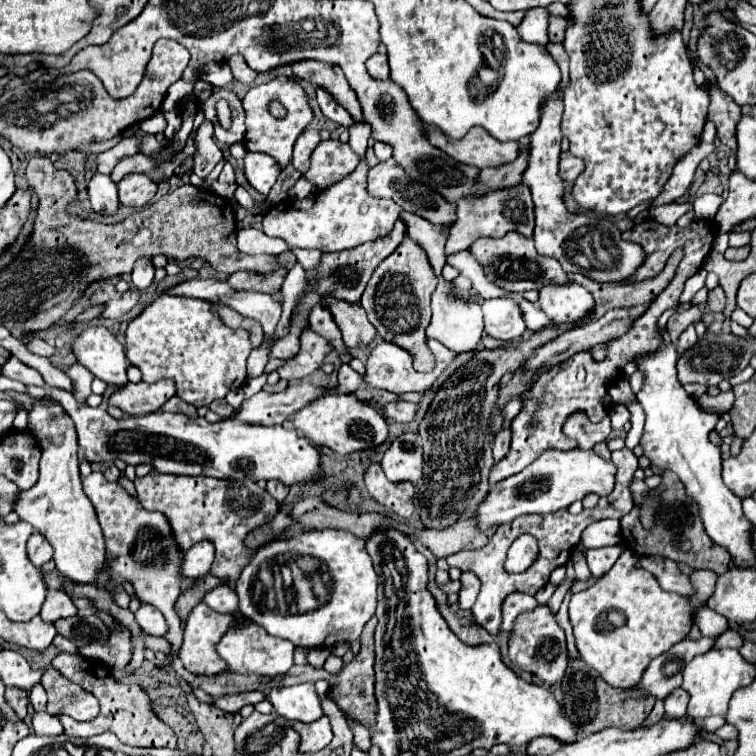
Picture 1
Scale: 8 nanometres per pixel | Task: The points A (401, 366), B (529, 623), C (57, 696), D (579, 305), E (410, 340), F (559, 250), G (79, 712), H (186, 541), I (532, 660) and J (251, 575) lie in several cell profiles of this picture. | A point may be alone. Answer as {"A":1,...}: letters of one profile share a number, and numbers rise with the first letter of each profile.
{"A":1,"B":2,"C":3,"D":4,"E":5,"F":6,"G":3,"H":7,"I":2,"J":8}

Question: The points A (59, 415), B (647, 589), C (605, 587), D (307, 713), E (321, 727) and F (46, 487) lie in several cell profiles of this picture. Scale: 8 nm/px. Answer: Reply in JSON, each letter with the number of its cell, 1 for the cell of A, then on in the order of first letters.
{"A":1,"B":2,"C":2,"D":3,"E":4,"F":1}

